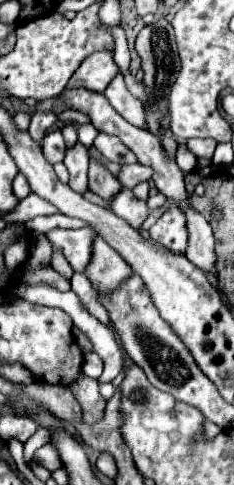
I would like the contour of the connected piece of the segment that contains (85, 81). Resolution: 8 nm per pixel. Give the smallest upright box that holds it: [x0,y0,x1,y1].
[67,52,119,92]

